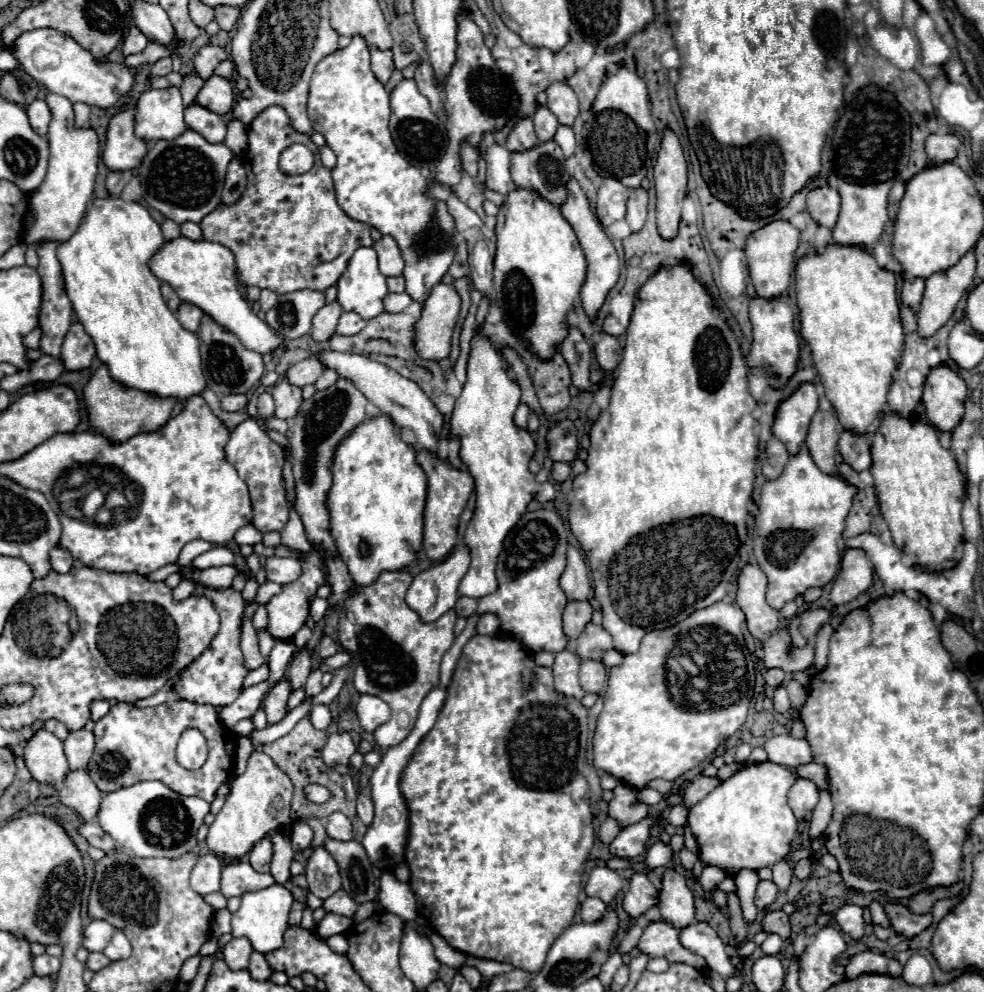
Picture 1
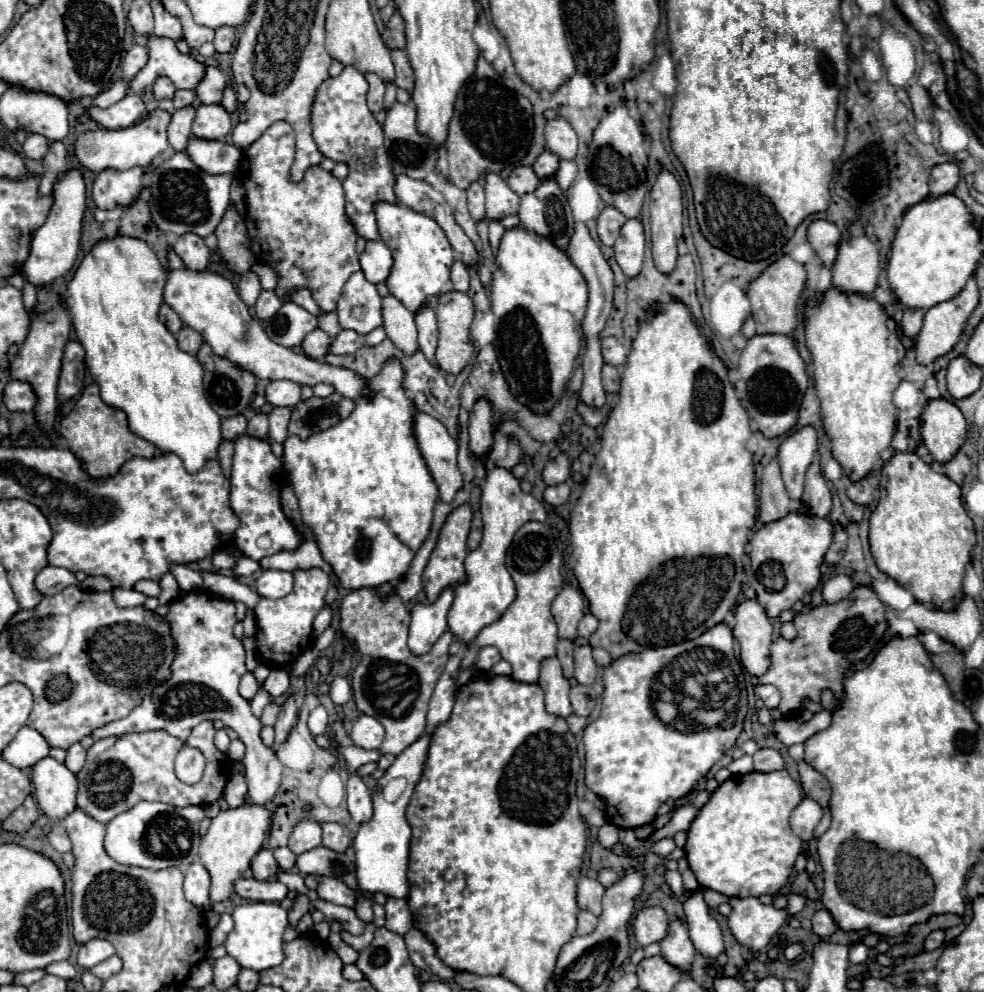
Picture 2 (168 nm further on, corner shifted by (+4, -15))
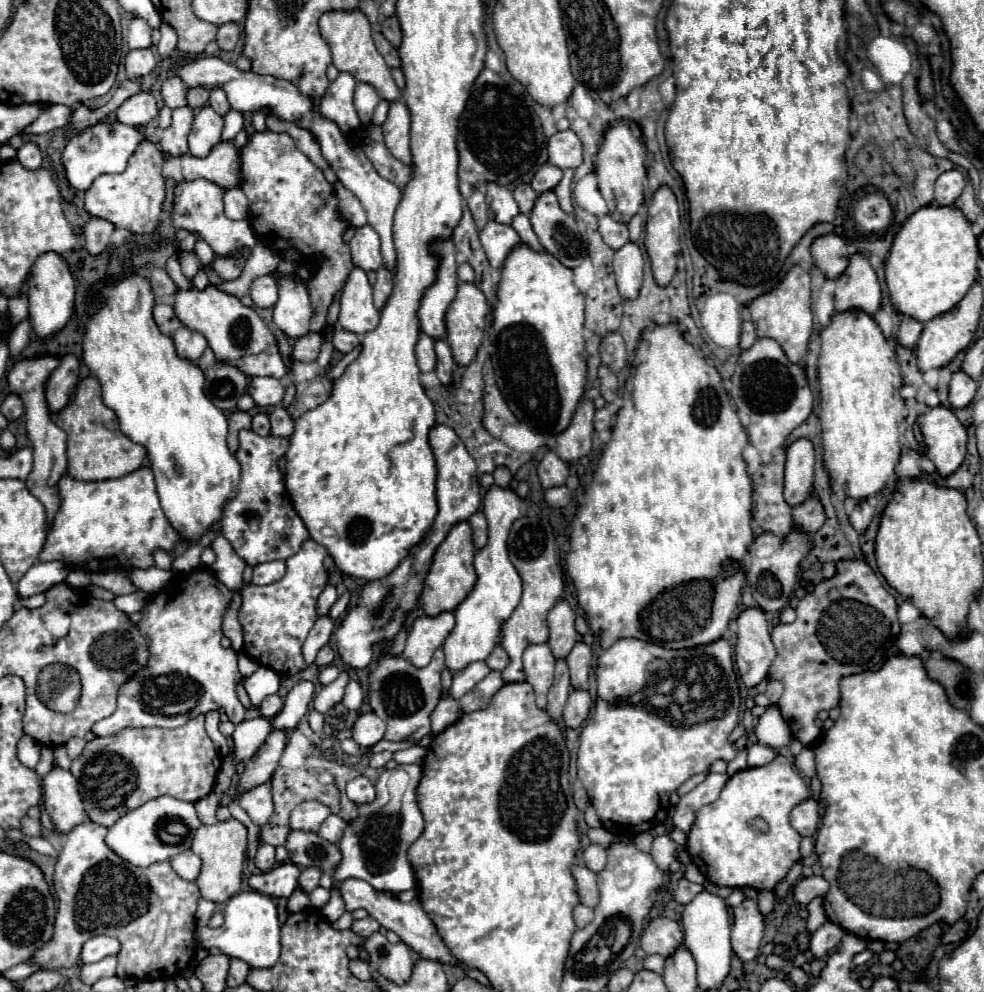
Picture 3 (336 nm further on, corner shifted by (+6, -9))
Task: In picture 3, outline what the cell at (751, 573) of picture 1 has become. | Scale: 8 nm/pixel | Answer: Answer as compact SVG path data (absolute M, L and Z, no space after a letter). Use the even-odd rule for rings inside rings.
M746 608L736 618L738 622L738 642L736 642L736 664L742 682L752 688L762 682L768 668L774 662L774 646L769 624L760 608Z

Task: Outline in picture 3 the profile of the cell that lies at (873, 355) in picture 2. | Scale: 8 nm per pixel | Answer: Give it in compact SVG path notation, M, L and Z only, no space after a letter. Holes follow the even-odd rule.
M862 310L836 312L830 324L820 332L820 356L818 356L818 382L820 382L820 424L824 444L824 468L830 478L838 482L846 496L864 500L878 494L888 478L894 474L894 466L900 456L900 432L898 424L904 420L904 400L900 398L900 366L896 352L888 338L882 334L876 320Z

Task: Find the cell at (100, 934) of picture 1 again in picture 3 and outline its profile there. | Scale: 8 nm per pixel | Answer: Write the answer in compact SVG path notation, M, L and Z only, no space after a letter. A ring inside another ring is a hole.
M94 936L90 938L84 946L82 946L82 962L90 964L90 962L98 962L110 954L118 954L120 950L120 942L112 936Z

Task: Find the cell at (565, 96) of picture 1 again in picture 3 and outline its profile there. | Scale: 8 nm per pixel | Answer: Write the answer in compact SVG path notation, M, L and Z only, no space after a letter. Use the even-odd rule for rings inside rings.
M562 130L548 140L550 164L566 170L582 164L582 144L572 130Z

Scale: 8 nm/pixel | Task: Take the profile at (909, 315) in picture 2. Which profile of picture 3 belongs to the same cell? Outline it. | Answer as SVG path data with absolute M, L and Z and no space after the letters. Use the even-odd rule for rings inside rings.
M902 316L902 322L900 322L900 330L898 330L898 344L902 346L908 346L908 348L914 348L918 338L922 334L922 324L910 316Z

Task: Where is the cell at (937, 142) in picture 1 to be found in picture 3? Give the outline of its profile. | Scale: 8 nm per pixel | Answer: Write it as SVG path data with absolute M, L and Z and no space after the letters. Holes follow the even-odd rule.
M946 170L938 176L938 180L934 182L934 202L940 206L950 206L954 204L954 200L962 194L966 180L962 176L960 170Z

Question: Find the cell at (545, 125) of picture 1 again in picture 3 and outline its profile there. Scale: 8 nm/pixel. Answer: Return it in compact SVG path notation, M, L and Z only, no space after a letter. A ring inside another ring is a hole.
M546 162L536 170L536 174L532 178L532 186L540 194L542 190L552 190L560 182L560 178L562 178L562 170L558 166Z

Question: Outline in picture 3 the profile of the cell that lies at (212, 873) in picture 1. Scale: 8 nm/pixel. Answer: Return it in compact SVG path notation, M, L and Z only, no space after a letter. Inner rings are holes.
M184 850L182 854L178 854L178 858L172 858L170 864L180 878L190 882L194 882L202 870L202 860L192 850Z

